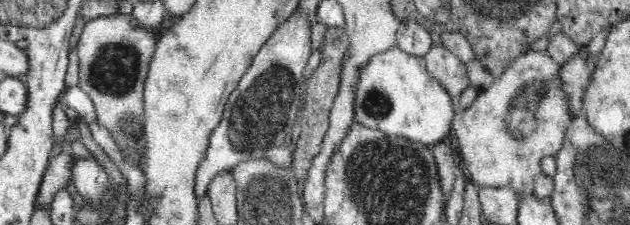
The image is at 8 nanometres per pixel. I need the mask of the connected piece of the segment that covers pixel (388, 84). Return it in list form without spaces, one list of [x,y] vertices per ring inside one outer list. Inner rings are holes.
[[[393,47],[392,49],[386,50],[381,54],[375,55],[371,58],[371,61],[367,65],[365,65],[365,69],[363,69],[363,75],[361,75],[361,85],[359,85],[359,89],[357,89],[357,101],[356,103],[356,111],[357,111],[357,122],[365,124],[367,127],[375,128],[381,130],[389,135],[394,135],[400,138],[406,138],[411,142],[419,142],[421,145],[432,149],[433,147],[439,145],[449,137],[449,133],[451,133],[451,128],[454,123],[456,113],[458,111],[458,106],[456,100],[452,97],[451,94],[447,91],[447,88],[439,82],[439,80],[435,79],[426,68],[426,59],[423,56],[413,56],[403,52],[400,48]]]

